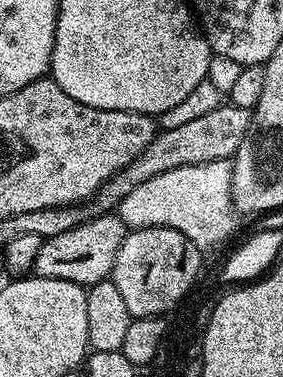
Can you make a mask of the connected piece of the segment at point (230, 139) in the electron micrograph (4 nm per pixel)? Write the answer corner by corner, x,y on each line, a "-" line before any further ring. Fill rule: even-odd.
220,103
213,111
208,111
207,114
201,115
198,119
193,119
181,127
163,129
156,134
149,143
149,147
145,147
145,151
141,151
141,155
133,158
122,171
113,174
95,192
95,196
89,201
90,216
99,217
103,213
118,210
125,195
129,195
129,191
141,187
141,183
149,183
149,179
153,179
165,171
173,171
177,167
186,165
231,161
243,140
247,138
252,124
252,110
242,109
230,103

